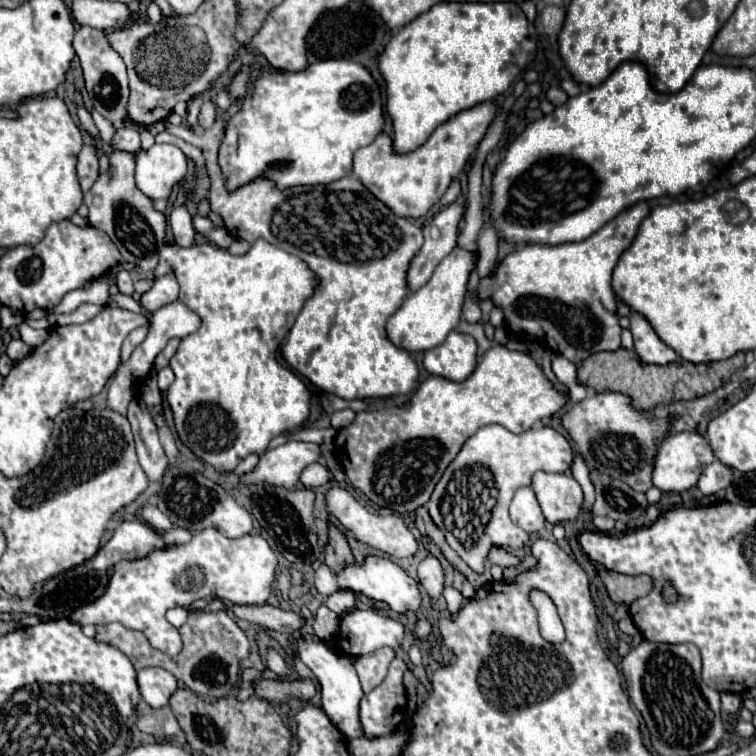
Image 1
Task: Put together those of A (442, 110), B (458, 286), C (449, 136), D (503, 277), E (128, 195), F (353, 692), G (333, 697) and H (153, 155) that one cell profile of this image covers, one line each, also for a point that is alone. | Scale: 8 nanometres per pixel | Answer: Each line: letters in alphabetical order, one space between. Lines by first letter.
A
B
C
D
E
F G
H

